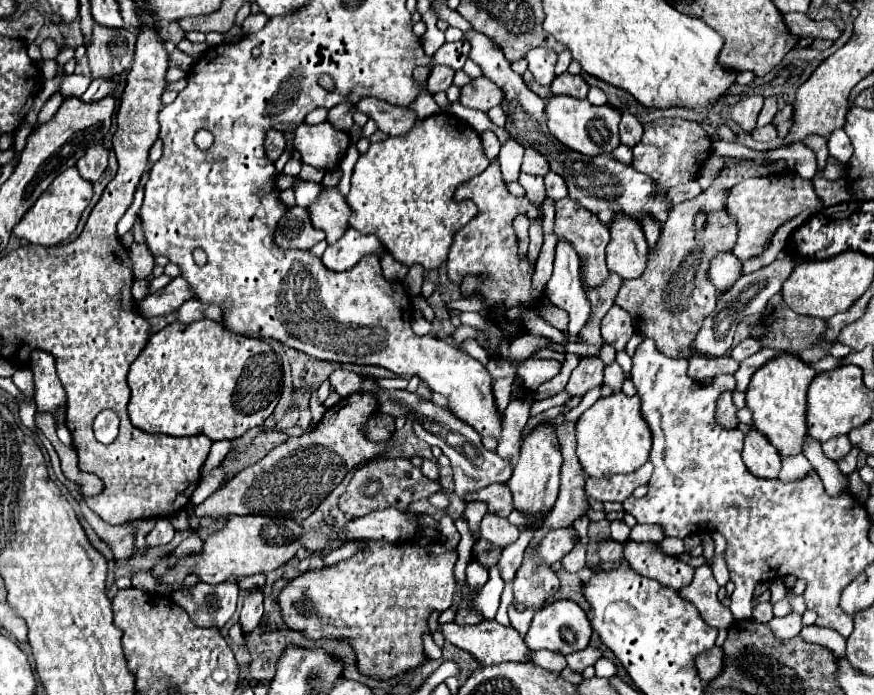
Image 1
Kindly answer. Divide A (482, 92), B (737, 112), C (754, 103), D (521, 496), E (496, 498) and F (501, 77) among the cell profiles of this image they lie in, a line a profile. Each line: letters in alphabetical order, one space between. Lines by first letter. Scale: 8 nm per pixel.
A
B C
D
E
F

